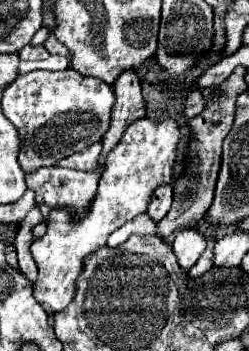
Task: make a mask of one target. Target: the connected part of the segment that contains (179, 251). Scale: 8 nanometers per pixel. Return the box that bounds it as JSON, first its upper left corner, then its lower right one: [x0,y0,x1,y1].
[173,226,205,270]

